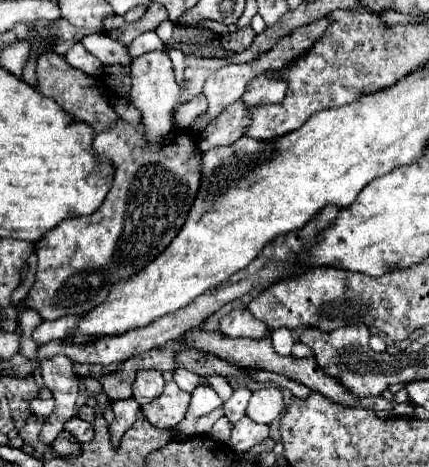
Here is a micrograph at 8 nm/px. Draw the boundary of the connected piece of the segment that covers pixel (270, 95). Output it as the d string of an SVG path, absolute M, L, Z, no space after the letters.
M263 75L255 77L245 95L243 95L243 101L249 103L249 105L265 105L265 103L279 103L283 97L285 97L285 91L287 91L287 83L285 81L275 81L275 79L269 79Z

